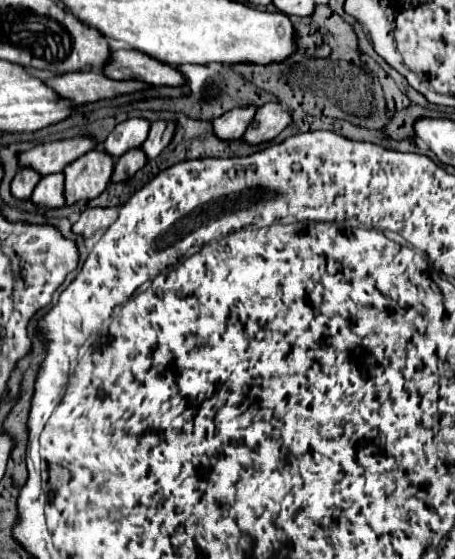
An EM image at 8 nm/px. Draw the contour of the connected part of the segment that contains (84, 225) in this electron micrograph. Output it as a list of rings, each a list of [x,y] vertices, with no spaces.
[[[88,207],[72,225],[74,233],[90,237],[96,229],[106,229],[116,221],[116,207]]]

